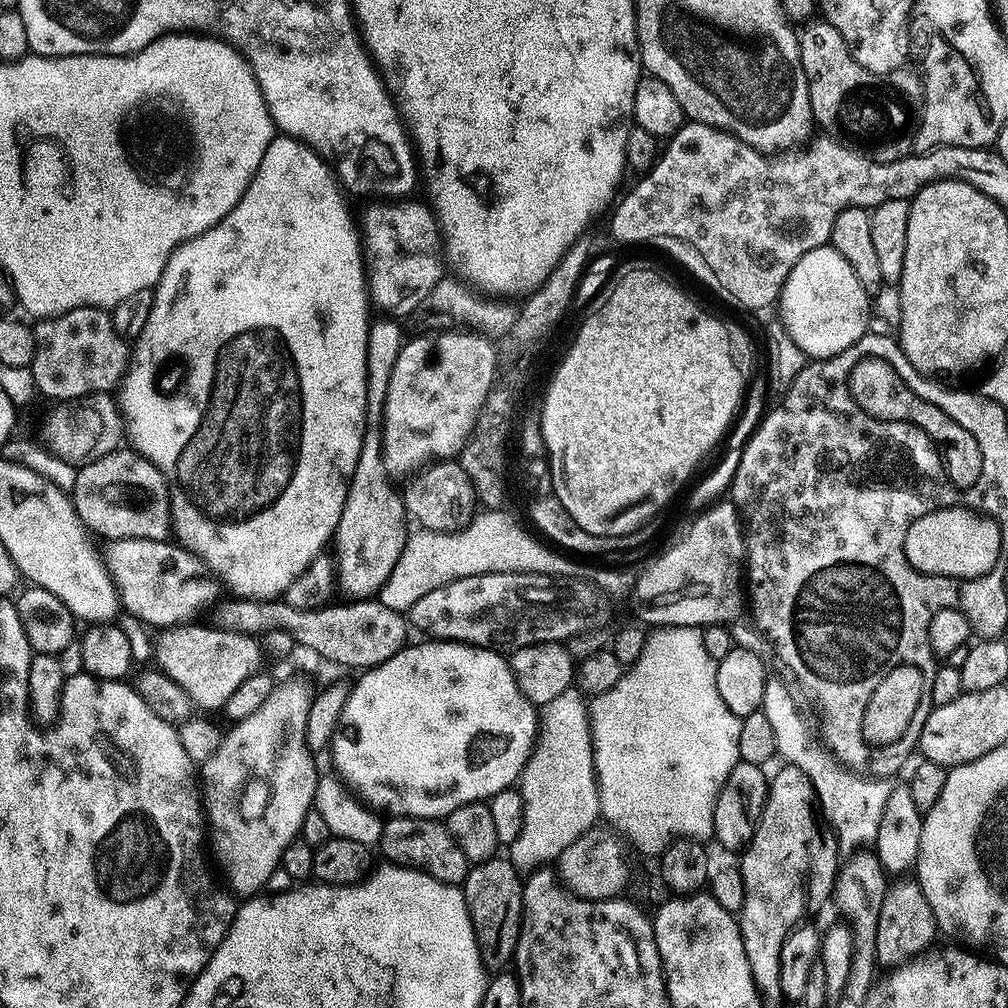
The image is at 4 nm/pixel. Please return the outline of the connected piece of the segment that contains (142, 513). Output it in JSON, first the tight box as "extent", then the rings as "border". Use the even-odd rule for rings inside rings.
{"extent":[70,450,174,541],"border":[[[135,450],[124,451],[106,454],[77,471],[70,493],[72,505],[89,533],[105,536],[105,541],[126,538],[168,540],[174,528],[168,481],[145,456]]]}

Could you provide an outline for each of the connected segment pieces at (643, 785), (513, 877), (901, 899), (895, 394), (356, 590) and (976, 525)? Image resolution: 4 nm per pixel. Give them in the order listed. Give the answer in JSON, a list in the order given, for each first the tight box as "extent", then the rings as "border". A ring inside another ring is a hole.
[{"extent":[590,626,741,858],"border":[[[660,626],[647,637],[645,648],[641,656],[631,664],[625,671],[624,677],[620,679],[618,693],[620,700],[608,700],[612,698],[596,698],[590,704],[590,719],[592,722],[592,757],[596,767],[596,787],[600,790],[600,816],[608,819],[616,832],[623,834],[633,844],[646,855],[652,858],[659,857],[664,851],[664,847],[671,840],[683,838],[686,840],[707,841],[712,836],[714,830],[714,806],[730,770],[740,763],[738,754],[738,730],[740,729],[741,717],[736,716],[722,702],[722,696],[718,694],[716,685],[717,661],[706,654],[706,646],[702,642],[702,631],[700,628],[670,628]]]},{"extent":[462,858,522,970],"border":[[[493,858],[473,863],[464,876],[462,891],[474,926],[480,956],[492,970],[500,970],[504,963],[513,959],[516,938],[522,919],[522,876],[512,865],[511,859]]]},{"extent":[876,878,938,969],"border":[[[909,878],[884,893],[884,901],[878,914],[878,934],[876,935],[876,962],[881,969],[896,968],[899,964],[915,961],[938,936],[936,919],[926,902],[923,890],[915,879]]]},{"extent":[848,357,982,490],"border":[[[868,357],[858,362],[848,379],[848,390],[855,401],[872,417],[884,421],[908,421],[918,426],[931,437],[933,443],[946,448],[942,450],[942,468],[950,484],[964,490],[981,481],[982,452],[978,442],[962,426],[958,426],[955,417],[941,405],[931,403],[917,395],[905,382],[901,381],[891,364],[883,357]]]},{"extent":[334,314,406,598],"border":[[[388,314],[381,316],[381,320],[373,319],[368,325],[364,441],[352,476],[348,479],[348,493],[334,533],[334,563],[338,571],[338,584],[341,589],[344,587],[352,598],[372,598],[379,593],[398,562],[406,539],[404,502],[398,488],[392,485],[393,477],[384,465],[382,435],[386,390],[390,390],[390,374],[394,370],[394,362],[398,362],[398,354],[404,348],[406,336],[400,333],[399,319]]]},{"extent":[903,507,1001,580],"border":[[[941,507],[908,525],[903,550],[907,561],[928,576],[959,580],[986,575],[1001,559],[1001,536],[998,523],[964,509]]]}]

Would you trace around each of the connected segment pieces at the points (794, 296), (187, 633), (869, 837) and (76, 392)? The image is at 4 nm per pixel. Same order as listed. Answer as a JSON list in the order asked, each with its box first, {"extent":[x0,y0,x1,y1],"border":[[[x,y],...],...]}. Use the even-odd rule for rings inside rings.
[{"extent":[778,246,870,360],"border":[[[825,246],[802,254],[790,270],[780,291],[778,320],[805,357],[825,360],[869,335],[868,304],[870,308],[870,293],[858,282],[850,262],[838,250]]]},{"extent":[155,622,266,710],"border":[[[204,622],[177,624],[174,628],[163,629],[157,635],[160,637],[156,640],[155,667],[159,671],[165,672],[174,682],[178,682],[178,686],[182,686],[182,690],[186,690],[186,694],[192,699],[193,705],[197,709],[216,708],[216,710],[220,710],[230,698],[230,694],[234,694],[234,690],[238,690],[238,686],[242,686],[242,682],[246,682],[246,678],[261,671],[263,664],[260,663],[263,662],[264,656],[266,657],[266,652],[257,637],[247,636],[241,632],[228,632],[225,628],[215,626],[207,628],[206,625],[200,623]]]},{"extent":[762,679,893,854],"border":[[[769,679],[765,683],[762,711],[766,718],[770,718],[770,726],[774,726],[779,759],[784,759],[785,765],[802,770],[802,774],[810,778],[812,788],[816,791],[819,811],[826,824],[828,819],[829,826],[836,831],[835,843],[839,851],[856,854],[865,846],[871,845],[878,834],[878,822],[882,822],[882,810],[886,810],[886,802],[890,798],[893,785],[884,778],[862,776],[841,763],[825,747],[821,737],[812,733],[812,728],[804,721],[795,698],[788,693],[788,688],[782,681]]]},{"extent":[30,308,130,402],"border":[[[75,308],[60,316],[37,319],[35,324],[31,331],[36,349],[30,369],[33,386],[40,396],[56,400],[52,402],[71,402],[95,392],[111,393],[119,389],[128,370],[130,344],[114,328],[105,309]]]}]

